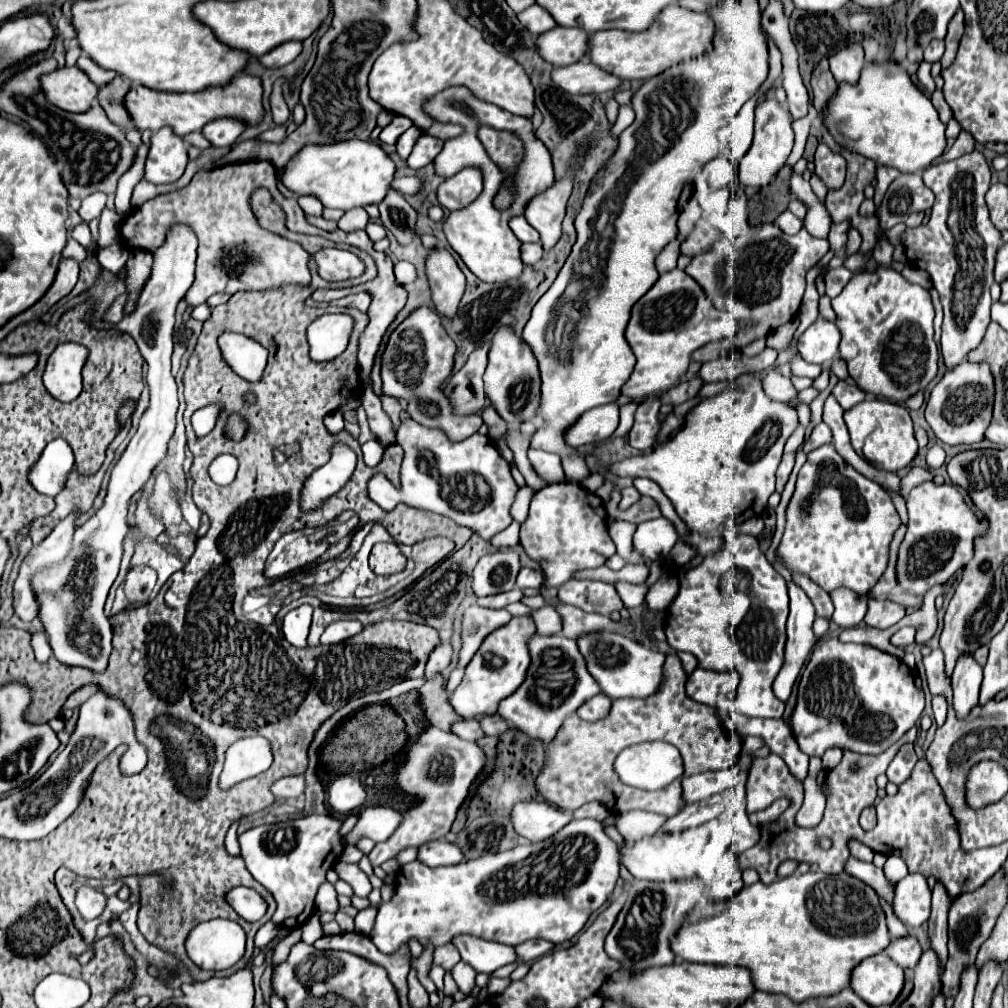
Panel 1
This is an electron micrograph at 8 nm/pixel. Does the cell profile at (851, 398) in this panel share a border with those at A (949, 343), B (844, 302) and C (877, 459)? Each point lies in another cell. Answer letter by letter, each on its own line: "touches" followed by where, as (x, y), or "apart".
A: apart
B: touches (863, 390)
C: touches (856, 404)

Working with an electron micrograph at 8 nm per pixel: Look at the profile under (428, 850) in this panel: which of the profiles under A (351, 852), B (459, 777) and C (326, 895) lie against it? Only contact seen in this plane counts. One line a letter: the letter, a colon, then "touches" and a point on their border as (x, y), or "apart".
A: apart
B: touches (431, 841)
C: apart

